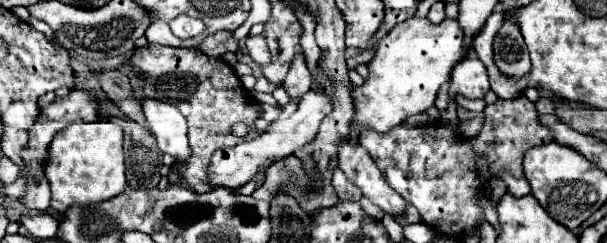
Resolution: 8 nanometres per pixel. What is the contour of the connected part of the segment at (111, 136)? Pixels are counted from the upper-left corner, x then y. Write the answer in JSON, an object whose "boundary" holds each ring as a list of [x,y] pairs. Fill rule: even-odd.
{"boundary":[[[106,120],[70,124],[56,132],[50,144],[50,160],[46,164],[46,178],[52,190],[50,206],[56,212],[66,212],[72,204],[98,204],[100,200],[110,200],[124,192],[128,182],[124,174],[122,140],[122,128]]]}

